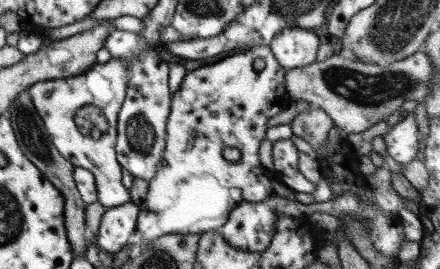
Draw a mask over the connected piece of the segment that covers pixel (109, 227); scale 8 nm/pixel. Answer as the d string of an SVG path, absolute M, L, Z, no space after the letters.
M132 201L105 209L92 243L106 252L118 252L122 246L128 245L130 238L134 236L139 211L140 206Z

